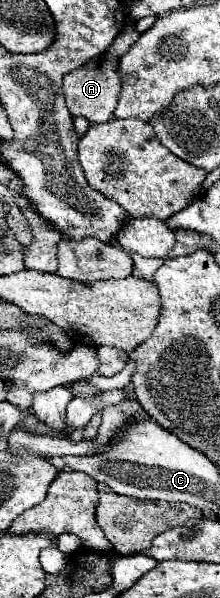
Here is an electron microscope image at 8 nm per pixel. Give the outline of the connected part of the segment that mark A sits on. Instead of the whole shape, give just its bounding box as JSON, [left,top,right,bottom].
[63,24,141,124]

